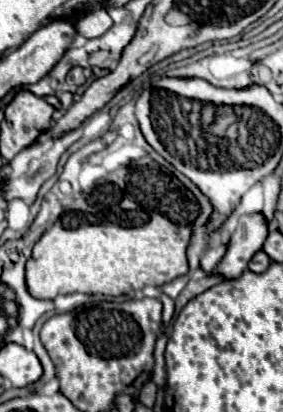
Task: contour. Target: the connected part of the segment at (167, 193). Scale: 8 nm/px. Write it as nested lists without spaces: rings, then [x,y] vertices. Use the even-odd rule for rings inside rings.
[[[141,158],[135,166],[119,166],[115,172],[107,174],[103,182],[97,182],[89,194],[79,194],[79,198],[71,200],[61,218],[41,236],[33,248],[31,260],[27,262],[27,288],[35,298],[53,300],[59,294],[73,292],[123,296],[149,284],[163,286],[187,274],[187,248],[193,234],[193,222],[199,214],[201,206],[195,196],[169,168],[153,158]]]

